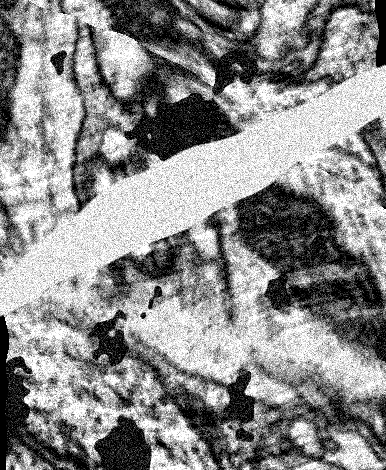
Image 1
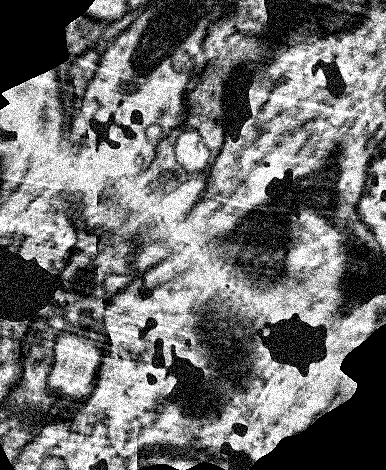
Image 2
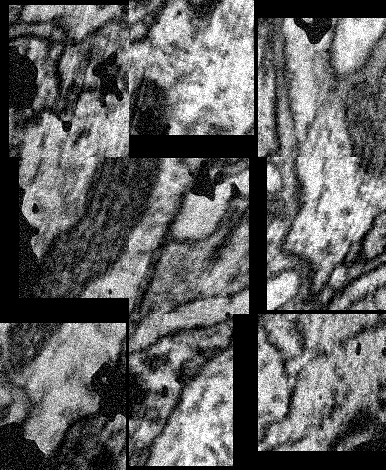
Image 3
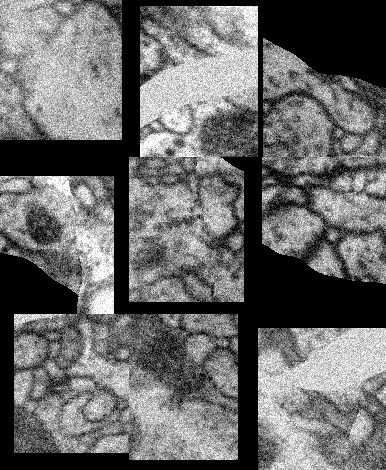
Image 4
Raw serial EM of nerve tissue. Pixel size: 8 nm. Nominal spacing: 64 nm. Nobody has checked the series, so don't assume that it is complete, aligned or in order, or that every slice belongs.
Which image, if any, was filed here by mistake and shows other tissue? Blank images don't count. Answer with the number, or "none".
4

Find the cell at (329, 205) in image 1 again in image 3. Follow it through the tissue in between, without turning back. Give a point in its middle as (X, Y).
(81, 244)

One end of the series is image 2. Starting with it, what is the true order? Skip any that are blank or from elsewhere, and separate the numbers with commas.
2, 3, 1

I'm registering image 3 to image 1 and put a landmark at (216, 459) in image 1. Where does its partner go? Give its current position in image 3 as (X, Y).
(183, 400)

